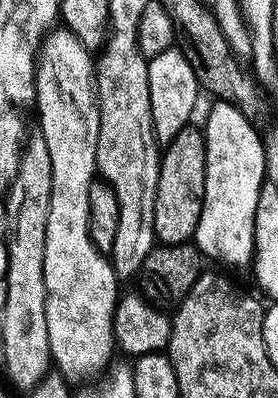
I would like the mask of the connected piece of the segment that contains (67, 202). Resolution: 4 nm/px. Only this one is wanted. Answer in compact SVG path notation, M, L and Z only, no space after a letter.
M67 30L54 31L42 47L37 65L36 108L41 115L41 136L45 139L46 150L49 151L47 168L54 174L44 258L49 354L56 371L66 380L89 380L110 367L109 359L113 352L115 353L113 316L117 313L119 281L110 257L99 251L91 238L91 186L99 176L97 155L101 129L101 101L97 94L95 60L79 42L79 38L75 38L75 34Z

